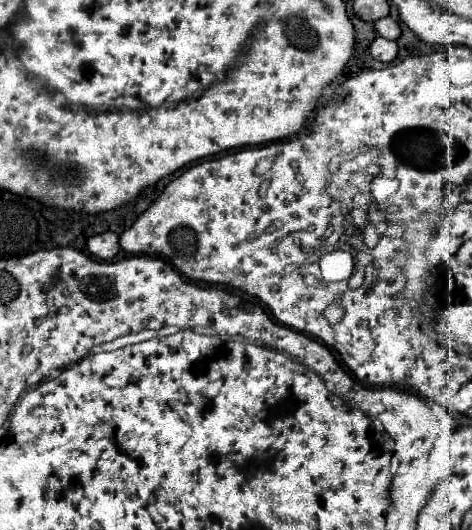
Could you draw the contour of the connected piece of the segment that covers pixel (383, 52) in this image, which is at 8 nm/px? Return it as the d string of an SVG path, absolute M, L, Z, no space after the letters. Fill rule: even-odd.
M377 36L371 46L369 46L369 54L375 58L375 60L381 60L381 62L391 62L395 60L397 56L397 44L391 42L391 40L385 40L381 36Z

